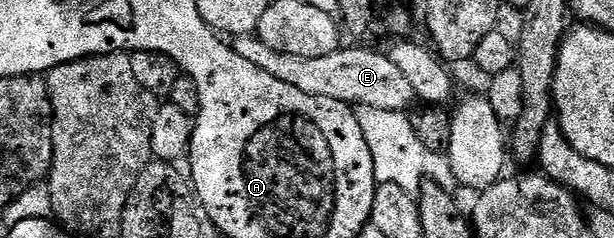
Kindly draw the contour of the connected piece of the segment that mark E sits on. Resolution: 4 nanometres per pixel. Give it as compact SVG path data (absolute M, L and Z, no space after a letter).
M254 35L235 36L232 47L240 59L248 59L248 63L260 67L260 71L268 71L272 79L280 79L280 83L288 83L288 87L304 91L304 95L336 99L351 107L376 107L386 113L409 110L416 101L412 83L408 83L400 67L396 67L396 63L392 63L385 52L373 53L370 49L339 47L332 55L301 57L274 51L268 47L268 43L258 40Z

